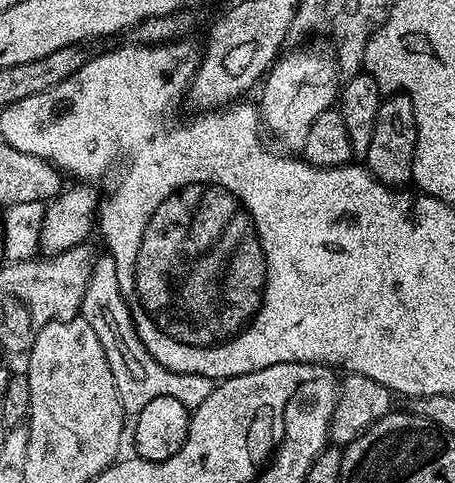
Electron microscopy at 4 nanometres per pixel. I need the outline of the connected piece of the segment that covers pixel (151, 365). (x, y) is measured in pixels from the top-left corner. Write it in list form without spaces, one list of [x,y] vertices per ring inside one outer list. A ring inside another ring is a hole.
[[[102,254],[99,260],[93,261],[80,316],[88,326],[92,326],[92,330],[96,330],[96,338],[100,338],[100,346],[104,346],[104,354],[108,358],[108,366],[112,366],[112,378],[116,382],[122,408],[128,414],[137,414],[144,410],[144,406],[148,406],[148,402],[152,402],[152,398],[161,396],[176,398],[185,408],[193,410],[198,408],[200,402],[204,402],[204,398],[208,398],[208,394],[212,394],[216,387],[215,381],[206,376],[170,372],[160,366],[160,362],[156,362],[152,354],[148,354],[136,334],[126,300],[118,290],[116,262],[108,254]]]

